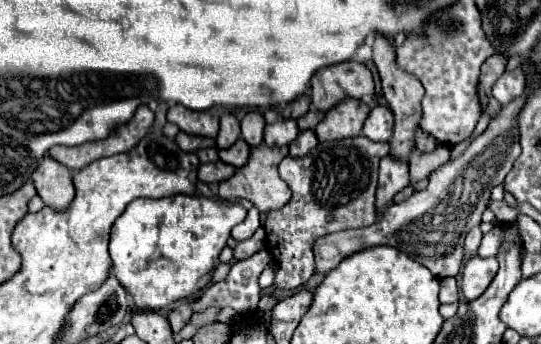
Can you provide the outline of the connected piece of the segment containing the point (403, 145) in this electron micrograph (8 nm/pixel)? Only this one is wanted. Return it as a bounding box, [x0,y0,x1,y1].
[372,34,424,162]

